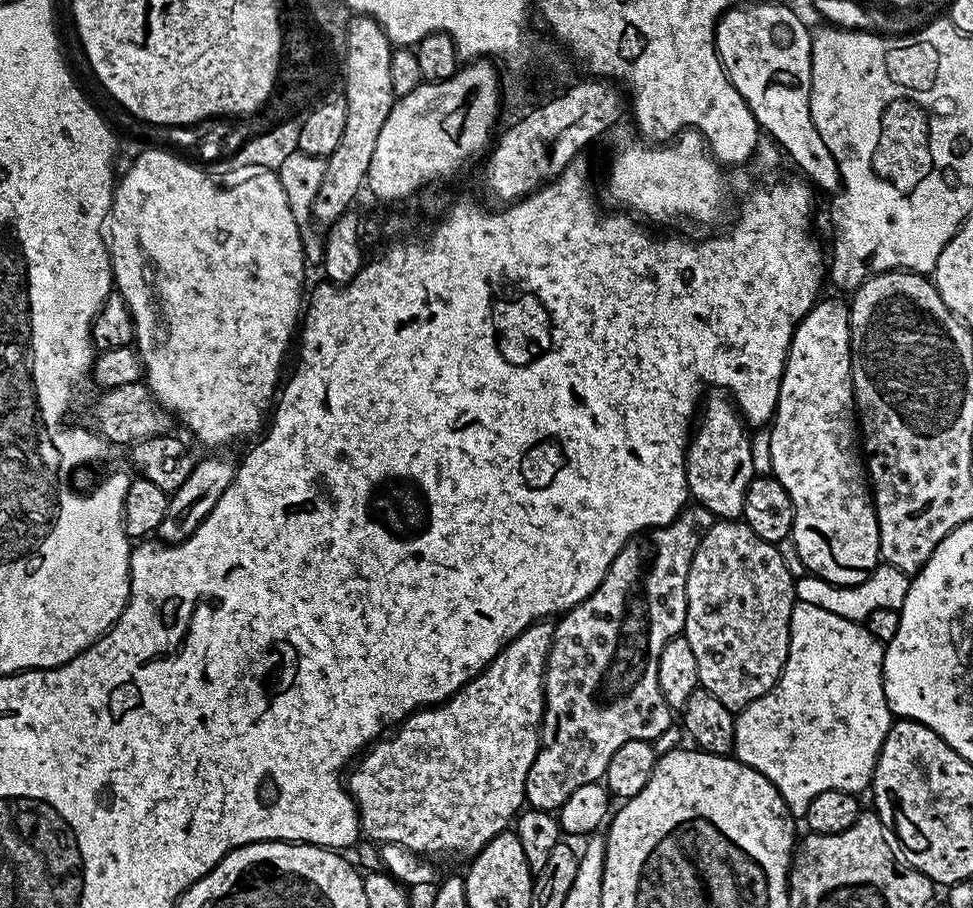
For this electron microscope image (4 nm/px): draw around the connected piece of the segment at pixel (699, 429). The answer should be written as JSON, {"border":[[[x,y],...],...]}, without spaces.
{"border":[[[727,395],[710,396],[703,401],[702,415],[688,441],[684,466],[688,491],[691,499],[716,520],[738,520],[744,514],[746,490],[756,475],[752,461],[752,436],[735,403]]]}

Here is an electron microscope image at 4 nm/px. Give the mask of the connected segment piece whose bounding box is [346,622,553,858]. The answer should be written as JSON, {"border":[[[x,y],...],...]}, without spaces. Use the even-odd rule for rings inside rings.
{"border":[[[537,622],[526,630],[522,630],[522,634],[518,634],[512,639],[484,667],[484,671],[479,672],[470,683],[462,685],[449,700],[444,701],[443,704],[433,704],[431,708],[421,708],[413,712],[411,716],[403,720],[395,731],[375,741],[355,761],[354,767],[347,773],[346,787],[348,793],[352,795],[352,801],[356,804],[357,812],[360,814],[360,826],[363,835],[369,841],[380,844],[386,842],[401,844],[428,858],[452,855],[471,858],[477,852],[482,851],[499,832],[505,831],[515,821],[518,813],[525,807],[524,787],[526,786],[526,778],[530,774],[530,766],[540,749],[540,725],[544,722],[544,671],[548,665],[548,655],[552,645],[552,629],[551,623]]]}

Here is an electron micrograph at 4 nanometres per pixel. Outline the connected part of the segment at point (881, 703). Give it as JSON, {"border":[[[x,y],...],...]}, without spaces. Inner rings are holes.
{"border":[[[797,600],[792,608],[790,614],[790,646],[786,654],[784,669],[778,678],[778,682],[769,692],[762,694],[762,698],[750,702],[745,708],[739,709],[736,716],[734,756],[735,759],[741,760],[746,766],[750,766],[761,772],[766,778],[770,778],[770,782],[778,790],[778,794],[782,794],[785,809],[793,817],[807,817],[810,802],[814,798],[818,798],[818,794],[822,794],[822,790],[846,790],[860,794],[863,793],[863,788],[865,791],[871,785],[872,775],[876,769],[876,759],[882,750],[882,742],[886,738],[886,734],[892,729],[894,719],[884,693],[884,649],[885,645],[876,640],[874,634],[870,634],[863,623],[847,620],[844,617],[839,617],[838,614],[830,613],[829,610],[824,610],[821,606],[810,605],[809,602],[800,600]]]}

